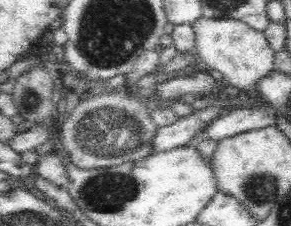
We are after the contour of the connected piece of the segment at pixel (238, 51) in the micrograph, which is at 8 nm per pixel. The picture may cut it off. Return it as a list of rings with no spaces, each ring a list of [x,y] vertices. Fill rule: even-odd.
[[[202,18],[193,22],[195,32],[194,51],[208,64],[211,70],[222,74],[223,82],[230,88],[240,89],[248,95],[255,95],[255,86],[274,66],[275,50],[270,48],[263,31],[250,28],[242,21],[231,18]]]

